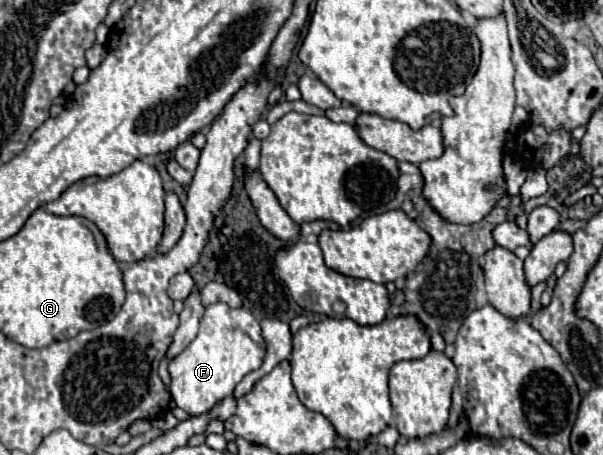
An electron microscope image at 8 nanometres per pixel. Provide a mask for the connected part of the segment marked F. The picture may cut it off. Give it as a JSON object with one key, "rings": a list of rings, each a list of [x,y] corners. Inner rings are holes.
{"rings":[[[216,302],[206,308],[204,318],[200,320],[200,332],[198,336],[178,354],[170,360],[168,372],[170,372],[170,394],[176,406],[186,410],[188,414],[204,414],[208,412],[216,402],[230,396],[234,392],[234,386],[252,370],[256,370],[262,364],[264,358],[264,338],[258,320],[246,310],[246,308],[230,308],[224,302]]]}

